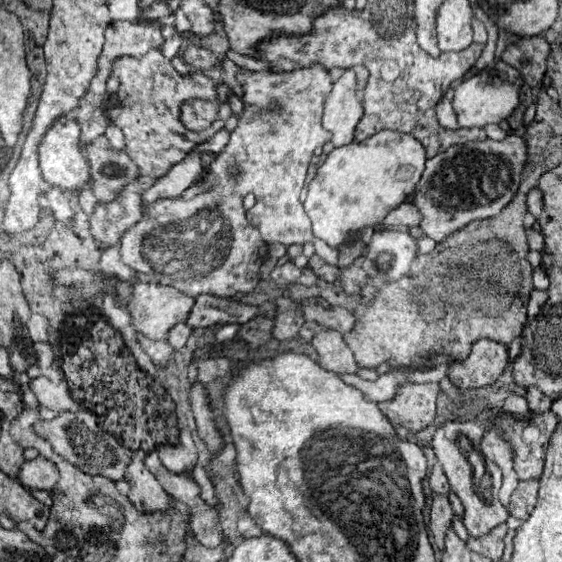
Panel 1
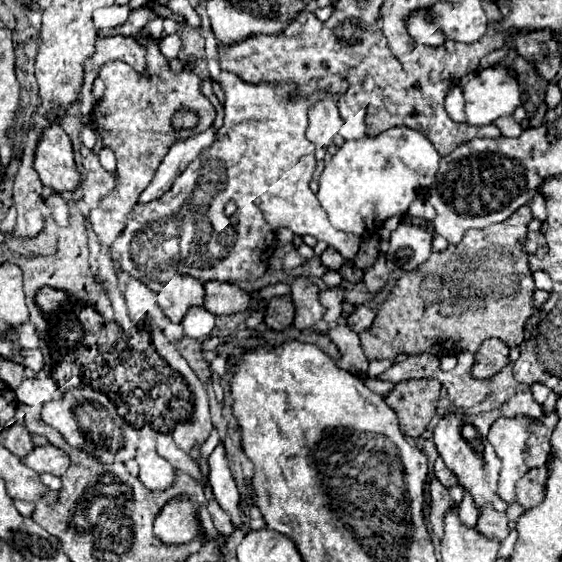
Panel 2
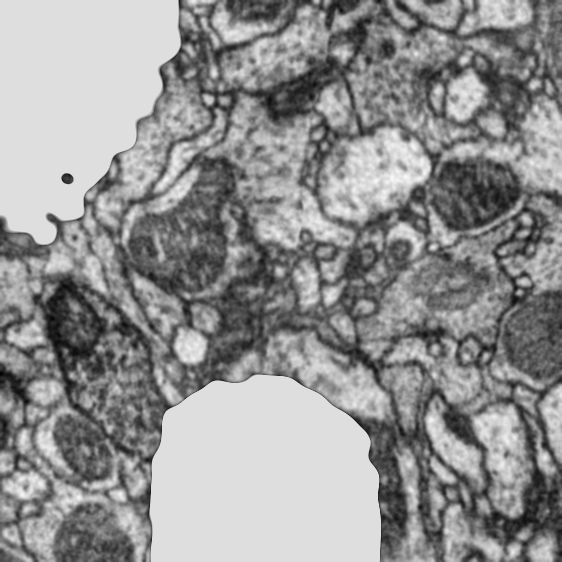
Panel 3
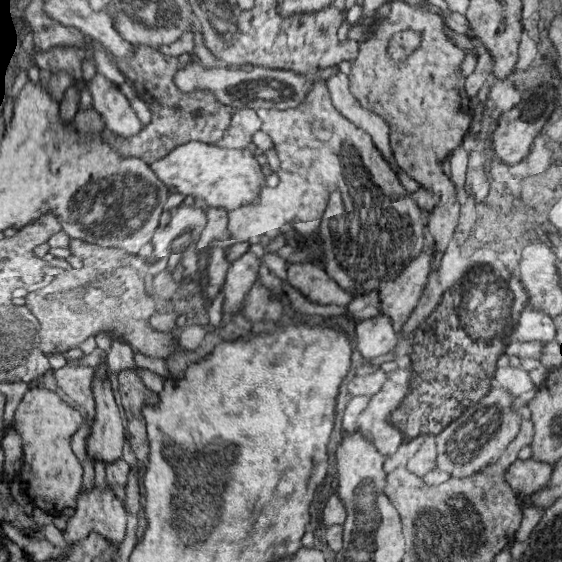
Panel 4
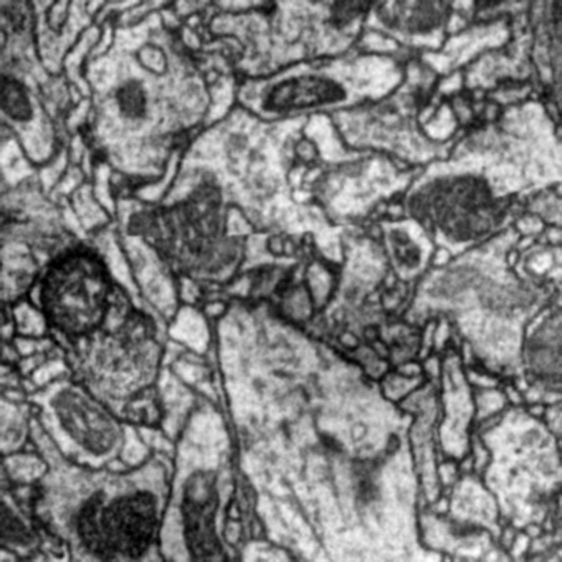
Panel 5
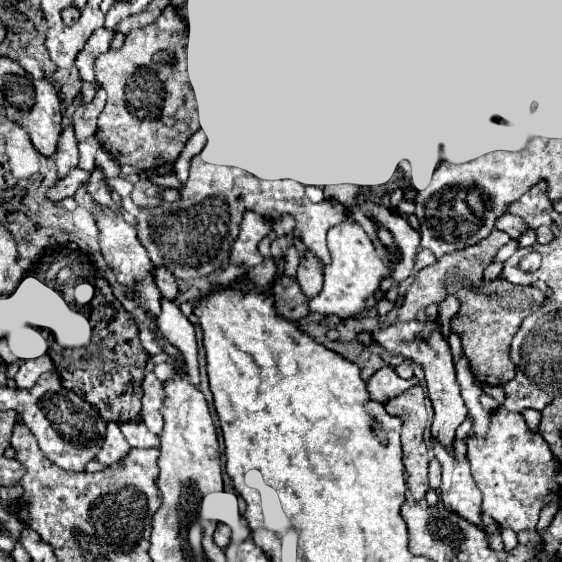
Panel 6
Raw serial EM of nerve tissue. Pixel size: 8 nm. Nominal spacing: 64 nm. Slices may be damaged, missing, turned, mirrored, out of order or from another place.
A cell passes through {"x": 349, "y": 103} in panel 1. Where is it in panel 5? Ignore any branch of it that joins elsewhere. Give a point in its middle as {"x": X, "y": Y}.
{"x": 331, "y": 150}

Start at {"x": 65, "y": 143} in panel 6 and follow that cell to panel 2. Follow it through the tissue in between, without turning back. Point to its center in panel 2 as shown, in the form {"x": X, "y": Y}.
{"x": 55, "y": 202}

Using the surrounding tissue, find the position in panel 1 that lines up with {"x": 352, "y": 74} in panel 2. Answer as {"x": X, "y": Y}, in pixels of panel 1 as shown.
{"x": 378, "y": 61}

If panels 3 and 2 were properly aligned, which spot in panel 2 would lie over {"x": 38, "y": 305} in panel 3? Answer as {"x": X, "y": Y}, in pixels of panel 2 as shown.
{"x": 27, "y": 309}

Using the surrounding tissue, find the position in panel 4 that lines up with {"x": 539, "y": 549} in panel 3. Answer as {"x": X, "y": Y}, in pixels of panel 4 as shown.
{"x": 30, "y": 533}

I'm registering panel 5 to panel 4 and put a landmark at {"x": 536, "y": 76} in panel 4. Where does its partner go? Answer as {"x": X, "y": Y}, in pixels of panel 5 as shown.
{"x": 21, "y": 80}

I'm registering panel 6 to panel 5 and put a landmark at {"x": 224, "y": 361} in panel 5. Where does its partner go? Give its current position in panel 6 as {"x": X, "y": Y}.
{"x": 211, "y": 363}

